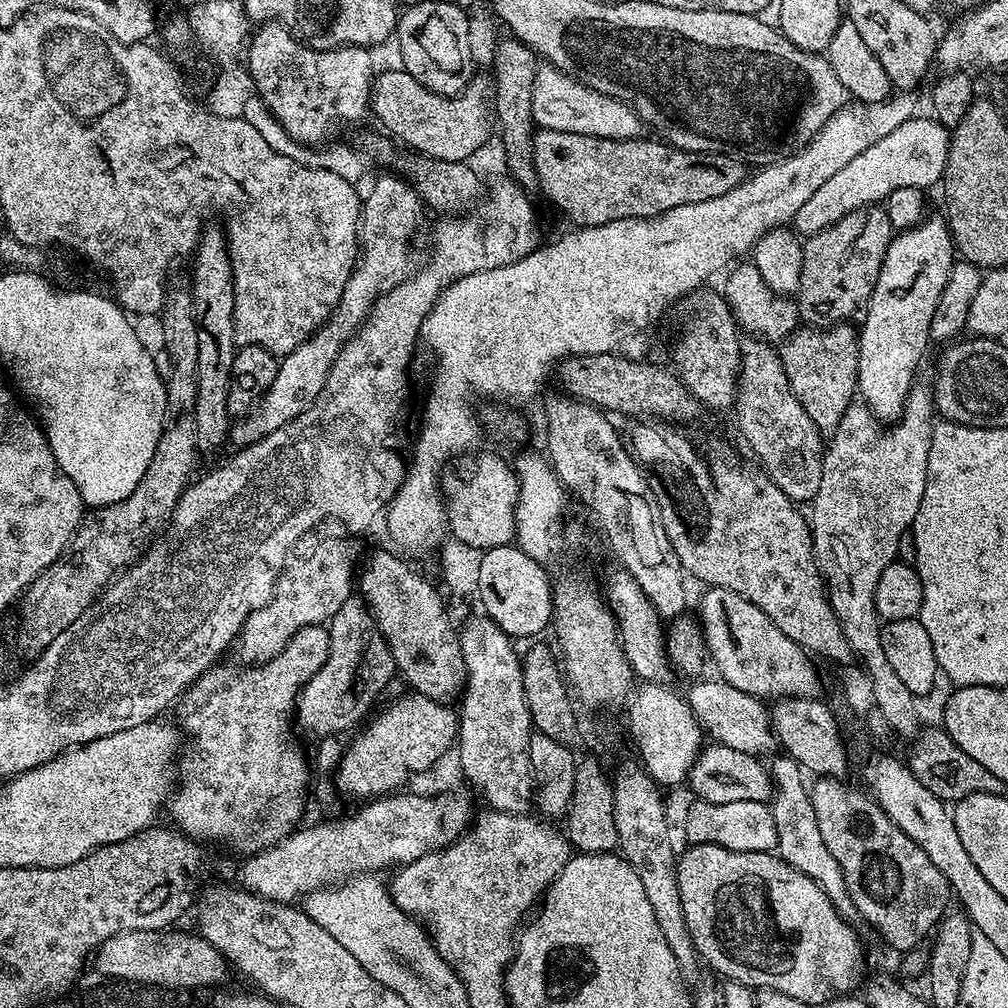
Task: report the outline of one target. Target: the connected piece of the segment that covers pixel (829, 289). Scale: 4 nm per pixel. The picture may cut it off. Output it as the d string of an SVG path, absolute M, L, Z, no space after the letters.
M883 207L857 208L821 232L803 241L801 282L798 293L801 321L812 326L852 322L867 309L894 229Z

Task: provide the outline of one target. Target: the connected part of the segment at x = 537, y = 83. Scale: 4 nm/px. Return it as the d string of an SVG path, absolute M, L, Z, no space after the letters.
M551 66L536 69L536 77L532 80L532 119L540 128L611 140L634 140L641 135L640 117L627 104L589 88L575 75L564 74Z

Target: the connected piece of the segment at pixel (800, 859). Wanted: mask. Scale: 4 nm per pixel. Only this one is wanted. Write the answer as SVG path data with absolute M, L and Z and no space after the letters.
M787 754L779 755L773 755L771 757L773 760L770 760L774 789L770 807L774 816L774 825L777 827L778 854L787 864L794 866L814 882L818 882L820 889L830 897L841 916L851 917L854 912L852 899L848 897L848 887L834 854L830 854L830 850L826 850L826 842L822 842L822 830L818 830L818 818L814 814L812 794L809 785L807 783L804 785L805 773Z

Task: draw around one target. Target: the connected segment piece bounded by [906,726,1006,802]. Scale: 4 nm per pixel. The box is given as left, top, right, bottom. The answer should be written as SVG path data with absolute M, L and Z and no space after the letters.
M943 727L926 728L915 737L916 753L907 757L906 763L912 769L914 778L918 778L918 782L922 782L922 786L926 786L930 794L945 802L955 802L979 792L995 796L1005 795L1006 785L994 778L990 770L974 762L974 758L970 758L970 754L966 754L966 750L962 750L962 746L958 746L958 742L954 742L954 738L950 738L950 734Z

